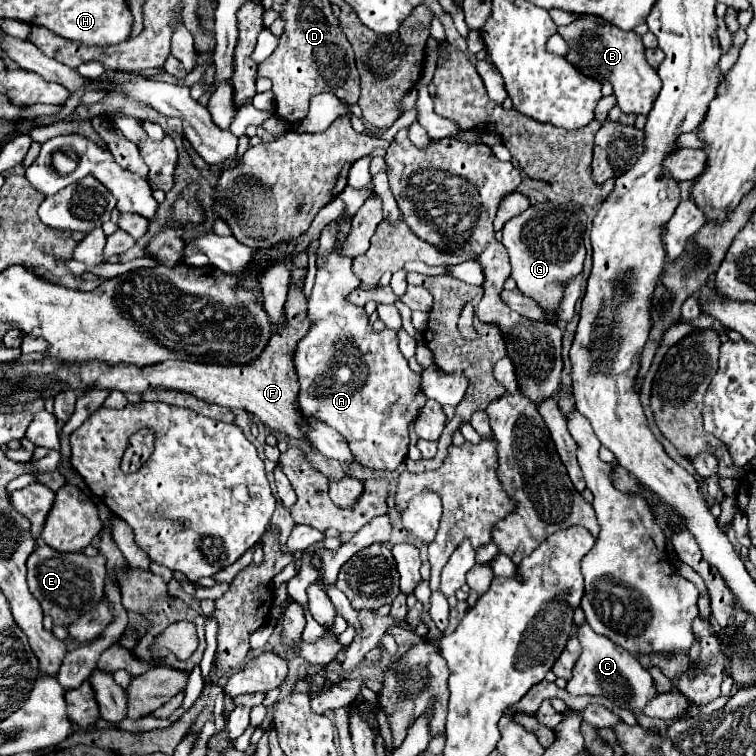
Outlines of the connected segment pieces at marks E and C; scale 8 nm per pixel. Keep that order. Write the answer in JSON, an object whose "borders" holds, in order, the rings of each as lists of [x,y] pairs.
{"borders":[[[[37,545],[27,559],[27,585],[31,595],[41,603],[45,615],[53,619],[53,625],[69,625],[103,599],[103,579],[107,567],[105,557],[87,557],[83,553],[59,553],[49,545]]],[[[587,623],[577,627],[577,639],[581,643],[581,655],[573,665],[573,677],[565,690],[571,695],[601,695],[619,707],[625,705],[627,709],[643,711],[645,703],[657,693],[649,671],[629,651],[615,645],[609,637],[597,635]]]]}

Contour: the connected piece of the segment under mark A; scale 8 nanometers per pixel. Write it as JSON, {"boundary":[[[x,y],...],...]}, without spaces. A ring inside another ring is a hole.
{"boundary":[[[349,219],[339,221],[331,253],[317,259],[315,285],[309,297],[313,325],[297,343],[295,353],[295,371],[301,387],[299,407],[339,431],[357,463],[369,469],[393,471],[407,457],[409,423],[415,421],[427,397],[421,391],[421,375],[409,369],[399,351],[395,331],[373,331],[365,309],[345,299],[361,285],[351,269],[353,259],[339,255],[349,223]],[[343,365],[347,369],[341,369]]]}

